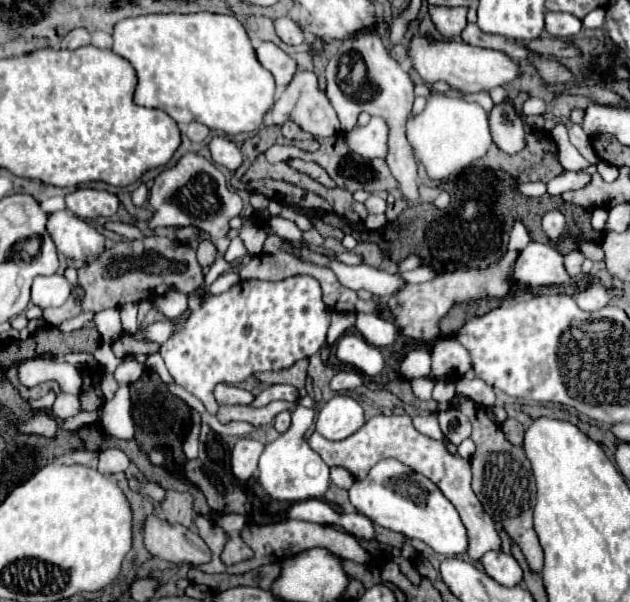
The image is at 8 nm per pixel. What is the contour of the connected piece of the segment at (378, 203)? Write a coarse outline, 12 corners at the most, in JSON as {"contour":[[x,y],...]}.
{"contour":[[376,194],[364,202],[370,214],[384,214],[386,200]]}

